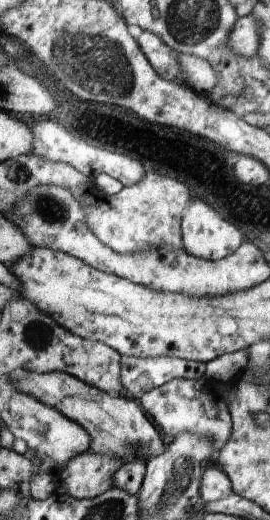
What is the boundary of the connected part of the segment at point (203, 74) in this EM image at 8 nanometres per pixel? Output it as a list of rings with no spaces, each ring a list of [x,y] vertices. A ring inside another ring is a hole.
[[[181,54],[178,57],[178,65],[184,81],[197,93],[208,94],[220,80],[219,74],[215,74],[209,63],[196,56]]]

